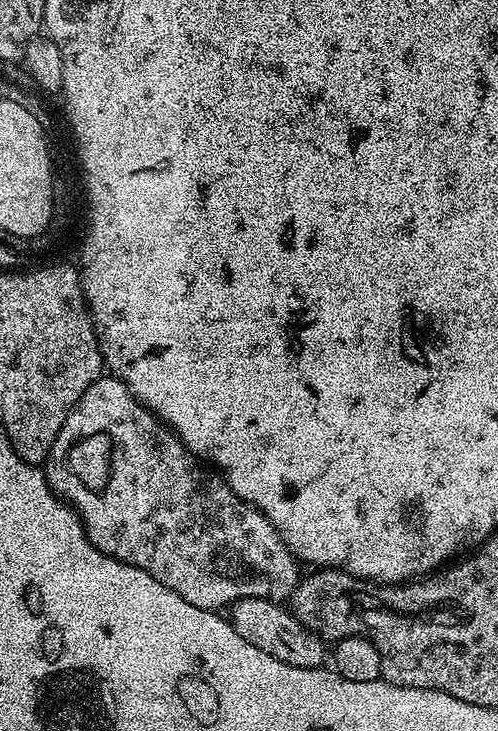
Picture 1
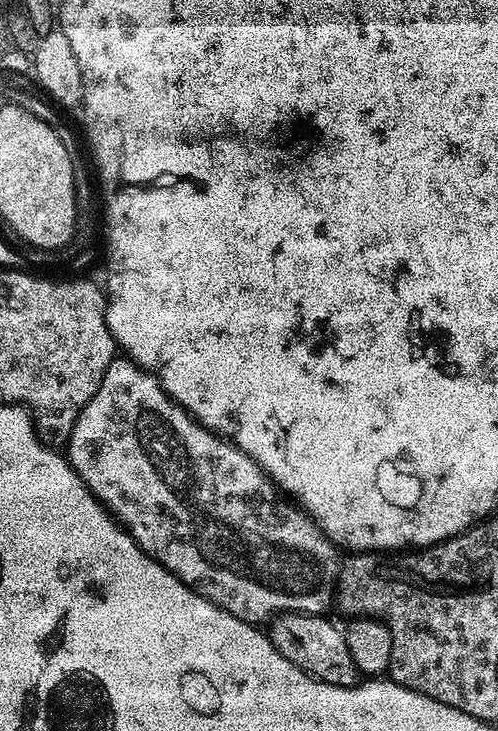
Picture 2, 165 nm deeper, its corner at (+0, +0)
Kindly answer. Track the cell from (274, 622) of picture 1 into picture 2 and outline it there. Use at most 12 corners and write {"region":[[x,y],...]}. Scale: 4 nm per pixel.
{"region":[[286,612],[272,645],[297,672],[355,688],[343,631],[323,615]]}

